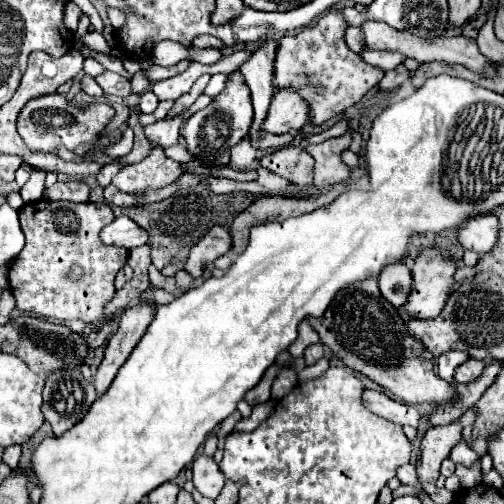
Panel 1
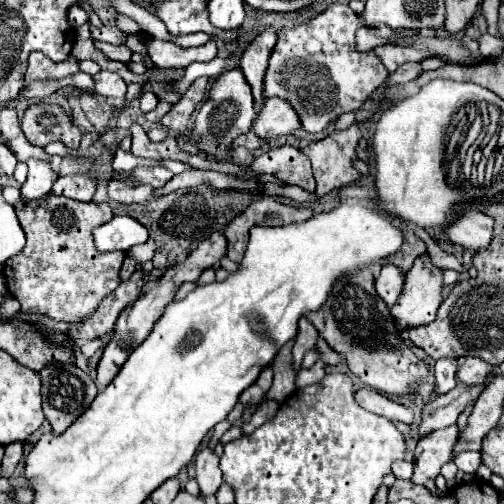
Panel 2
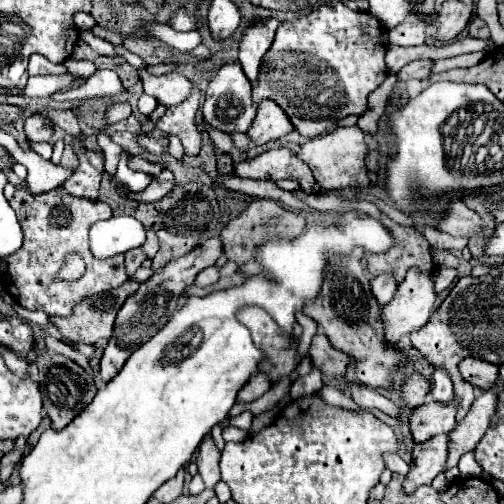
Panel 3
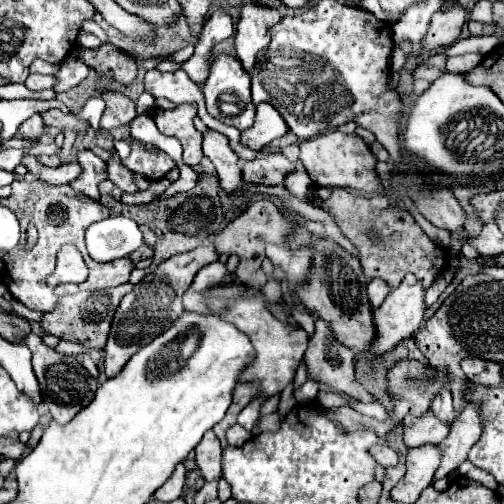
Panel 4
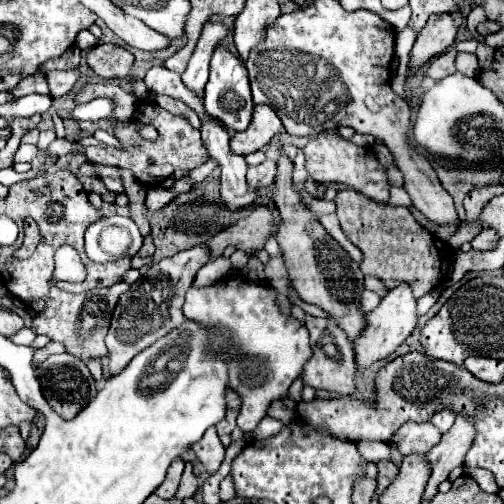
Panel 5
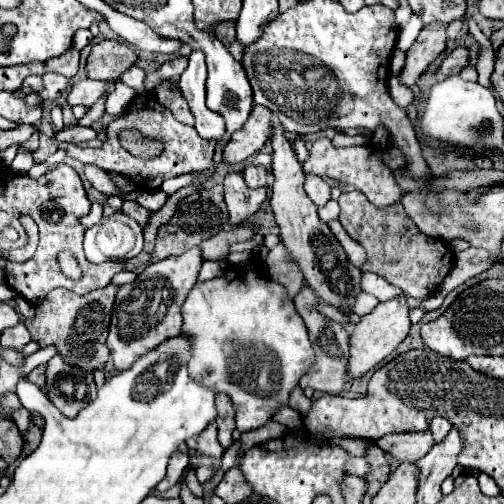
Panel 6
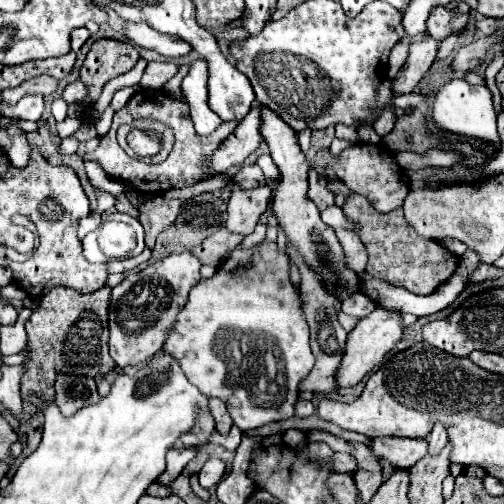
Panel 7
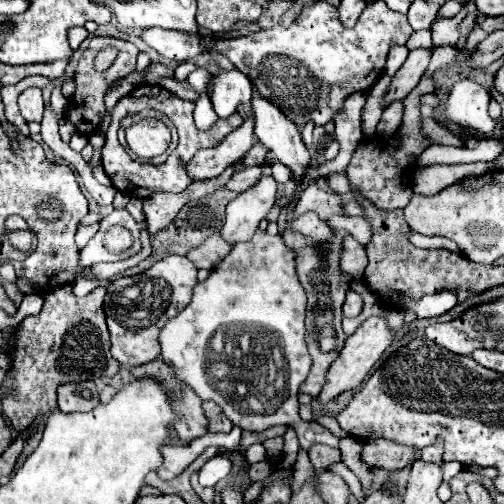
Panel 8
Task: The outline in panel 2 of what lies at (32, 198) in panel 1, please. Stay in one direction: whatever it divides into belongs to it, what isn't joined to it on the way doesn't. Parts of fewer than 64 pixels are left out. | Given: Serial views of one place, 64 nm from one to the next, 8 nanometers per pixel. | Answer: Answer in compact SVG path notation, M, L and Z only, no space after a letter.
M30 158L26 164L30 168L28 168L28 180L20 188L22 196L24 198L42 198L42 196L46 196L52 190L54 182L60 178L60 174L54 172L50 162L44 162L44 160Z

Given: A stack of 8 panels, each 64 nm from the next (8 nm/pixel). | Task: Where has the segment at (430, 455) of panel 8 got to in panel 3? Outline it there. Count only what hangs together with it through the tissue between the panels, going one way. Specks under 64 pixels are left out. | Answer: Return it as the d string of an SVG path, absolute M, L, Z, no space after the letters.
M438 368L434 372L434 386L430 390L428 400L432 400L432 402L450 402L452 400L452 380L448 378L448 374L442 368Z

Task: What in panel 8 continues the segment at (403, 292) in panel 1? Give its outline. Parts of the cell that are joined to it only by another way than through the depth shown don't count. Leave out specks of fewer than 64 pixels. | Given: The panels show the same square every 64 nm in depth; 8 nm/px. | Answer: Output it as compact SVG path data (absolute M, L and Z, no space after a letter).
M350 290L346 294L346 302L344 302L344 316L354 318L360 314L360 310L362 310L362 298L354 290Z

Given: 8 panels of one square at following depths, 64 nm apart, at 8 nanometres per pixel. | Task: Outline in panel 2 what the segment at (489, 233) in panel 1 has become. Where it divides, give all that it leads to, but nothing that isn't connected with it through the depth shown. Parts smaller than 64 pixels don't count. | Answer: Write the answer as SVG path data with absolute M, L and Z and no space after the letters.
M478 210L460 212L450 226L446 226L446 236L468 250L478 250L490 246L494 220Z

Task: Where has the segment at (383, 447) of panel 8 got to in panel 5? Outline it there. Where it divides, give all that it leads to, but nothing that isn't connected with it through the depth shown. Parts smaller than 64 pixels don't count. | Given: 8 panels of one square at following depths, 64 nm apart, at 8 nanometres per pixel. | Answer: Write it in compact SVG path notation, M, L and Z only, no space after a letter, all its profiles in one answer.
M424 422L424 424L404 424L394 436L388 438L386 444L392 444L398 448L398 452L402 456L408 454L426 454L432 446L436 446L440 442L440 432L432 422Z

